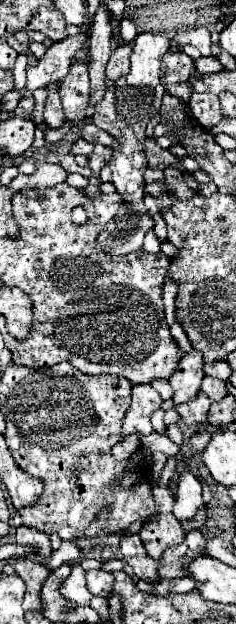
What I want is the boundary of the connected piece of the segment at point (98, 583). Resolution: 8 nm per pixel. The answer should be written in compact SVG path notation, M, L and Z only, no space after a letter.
M88 570L86 584L88 584L88 590L92 594L100 594L100 596L108 598L112 584L114 584L114 576L110 572L104 572L104 570Z

